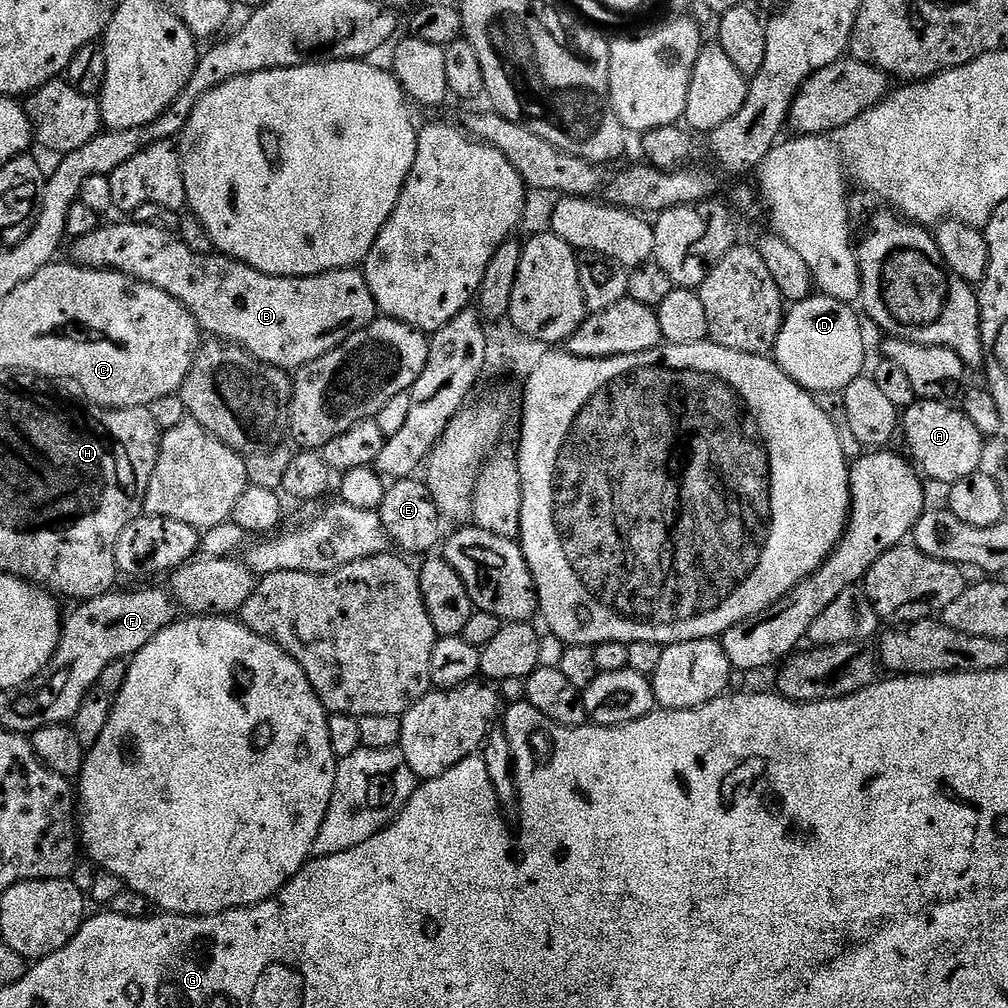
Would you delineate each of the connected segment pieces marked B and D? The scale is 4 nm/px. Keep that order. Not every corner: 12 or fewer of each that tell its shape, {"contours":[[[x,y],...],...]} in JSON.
{"contours":[[[152,224],[71,259],[153,284],[205,333],[295,370],[377,319],[363,271],[267,276]],[[812,294],[787,309],[774,359],[810,393],[864,372],[847,304]]]}

